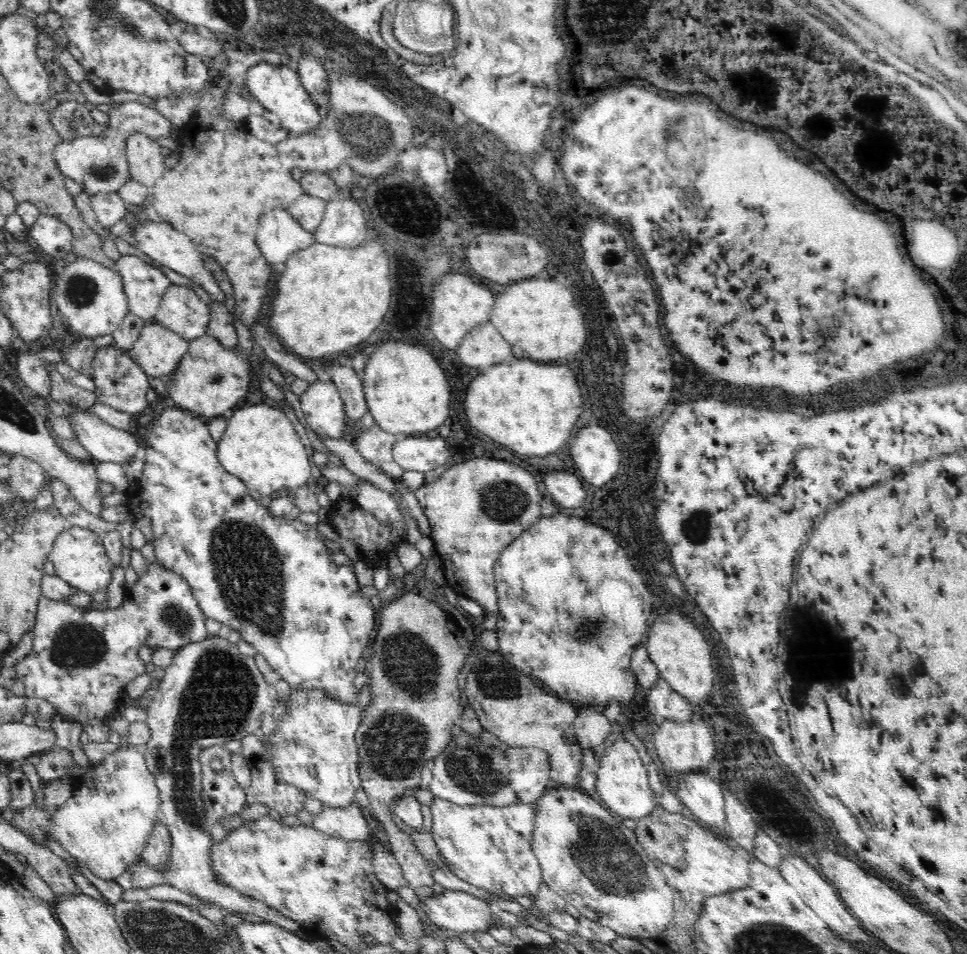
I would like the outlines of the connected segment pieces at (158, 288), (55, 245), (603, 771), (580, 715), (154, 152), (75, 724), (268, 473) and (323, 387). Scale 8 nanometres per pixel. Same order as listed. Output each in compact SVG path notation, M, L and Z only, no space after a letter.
M136 254L122 255L116 268L124 281L129 312L145 321L153 318L165 290L172 284L166 272Z
M41 213L28 231L35 244L50 256L60 258L72 249L71 228L56 215Z
M618 739L609 746L602 756L600 770L594 788L610 811L616 812L620 818L634 819L635 821L652 814L659 805L659 796L650 782L648 769L641 759L635 746L624 739Z
M600 709L576 712L574 733L583 749L594 749L596 746L600 746L608 737L610 730L611 724Z
M132 132L126 138L128 171L131 179L147 187L162 178L167 171L164 166L164 156L160 154L160 146L144 132Z
M55 711L52 712L52 716L50 716L50 727L56 732L57 745L70 749L82 769L91 766L84 749L82 749L82 744L79 741L80 734L83 732L82 723L78 720L65 718L62 714L59 714L58 711Z
M265 398L259 404L239 405L231 411L232 416L229 418L227 429L218 441L218 458L221 465L230 474L244 479L244 482L248 483L252 488L256 488L262 495L274 497L280 492L292 492L293 488L305 485L308 478L310 478L308 452L302 445L301 437L296 432L294 424L286 416L287 410L285 406L269 398Z
M333 381L311 383L302 396L303 424L322 438L342 439L348 432L348 415L338 387Z

